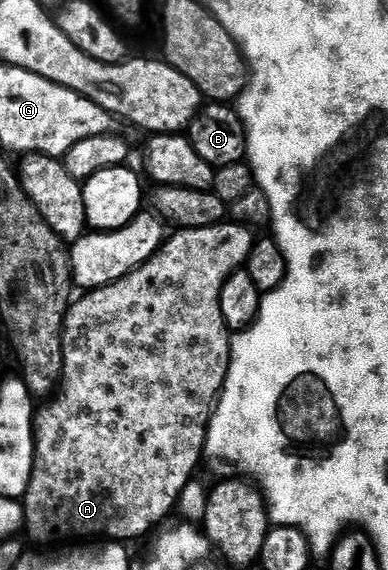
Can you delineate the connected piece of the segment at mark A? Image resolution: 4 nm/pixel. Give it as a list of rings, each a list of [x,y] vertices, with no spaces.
[[[219,223],[209,225],[208,227],[200,227],[199,229],[178,229],[174,234],[167,236],[160,248],[150,259],[144,262],[140,267],[136,267],[128,275],[124,275],[124,279],[120,279],[111,285],[105,285],[99,289],[92,289],[81,294],[82,298],[75,300],[73,304],[66,310],[66,322],[62,325],[62,374],[60,376],[60,384],[57,386],[56,392],[49,398],[51,400],[46,406],[37,410],[34,419],[34,466],[32,467],[32,475],[28,483],[28,491],[24,498],[24,529],[30,532],[30,537],[40,544],[46,545],[42,547],[54,547],[57,541],[70,541],[66,543],[74,543],[77,537],[94,537],[90,539],[105,539],[110,543],[130,543],[133,537],[142,537],[149,529],[154,529],[169,513],[175,512],[178,504],[178,497],[184,491],[186,484],[195,476],[194,473],[198,469],[198,460],[201,462],[204,457],[206,447],[206,426],[210,423],[212,410],[222,392],[223,385],[226,384],[226,372],[230,370],[230,343],[232,340],[231,330],[226,328],[224,323],[224,315],[220,311],[220,291],[224,291],[224,283],[228,283],[228,279],[232,274],[239,272],[245,266],[249,259],[250,252],[256,242],[255,234],[248,225],[236,225],[233,223]]]

